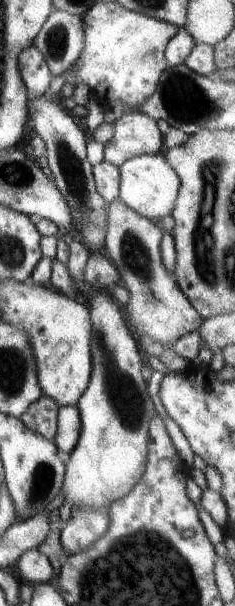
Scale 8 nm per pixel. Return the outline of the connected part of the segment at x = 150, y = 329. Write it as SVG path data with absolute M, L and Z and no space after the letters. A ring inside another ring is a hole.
M118 197L107 204L107 235L104 252L106 257L118 269L121 286L128 289L129 301L126 305L128 321L141 336L141 346L150 343L169 346L179 336L198 330L203 318L193 305L180 292L177 282L164 266L162 266L160 247L163 232L159 223L140 216Z

